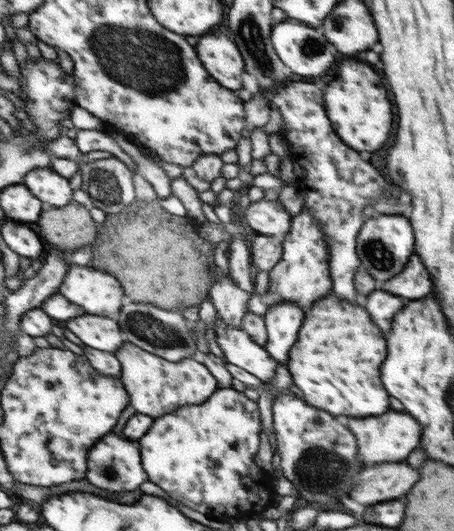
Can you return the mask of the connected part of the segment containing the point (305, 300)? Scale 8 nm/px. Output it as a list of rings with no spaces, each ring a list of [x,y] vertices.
[[[303,207],[301,212],[293,217],[291,230],[285,238],[283,260],[270,272],[269,292],[252,293],[252,299],[248,302],[249,310],[265,317],[273,305],[285,302],[297,303],[307,312],[318,300],[334,290],[330,261],[330,242],[326,239],[326,232],[313,211]]]

